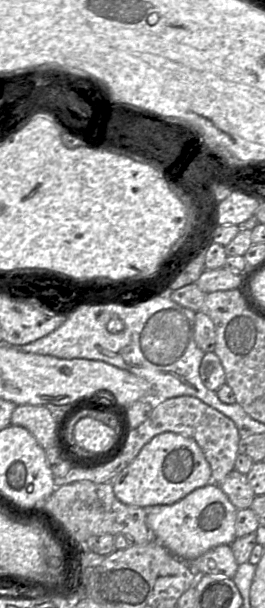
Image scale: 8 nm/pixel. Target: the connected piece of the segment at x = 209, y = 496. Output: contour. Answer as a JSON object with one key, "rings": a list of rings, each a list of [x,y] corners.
{"rings":[[[212,482],[196,488],[170,505],[145,508],[146,524],[154,538],[171,554],[182,560],[193,560],[219,545],[230,545],[236,537],[237,508],[219,485]]]}

